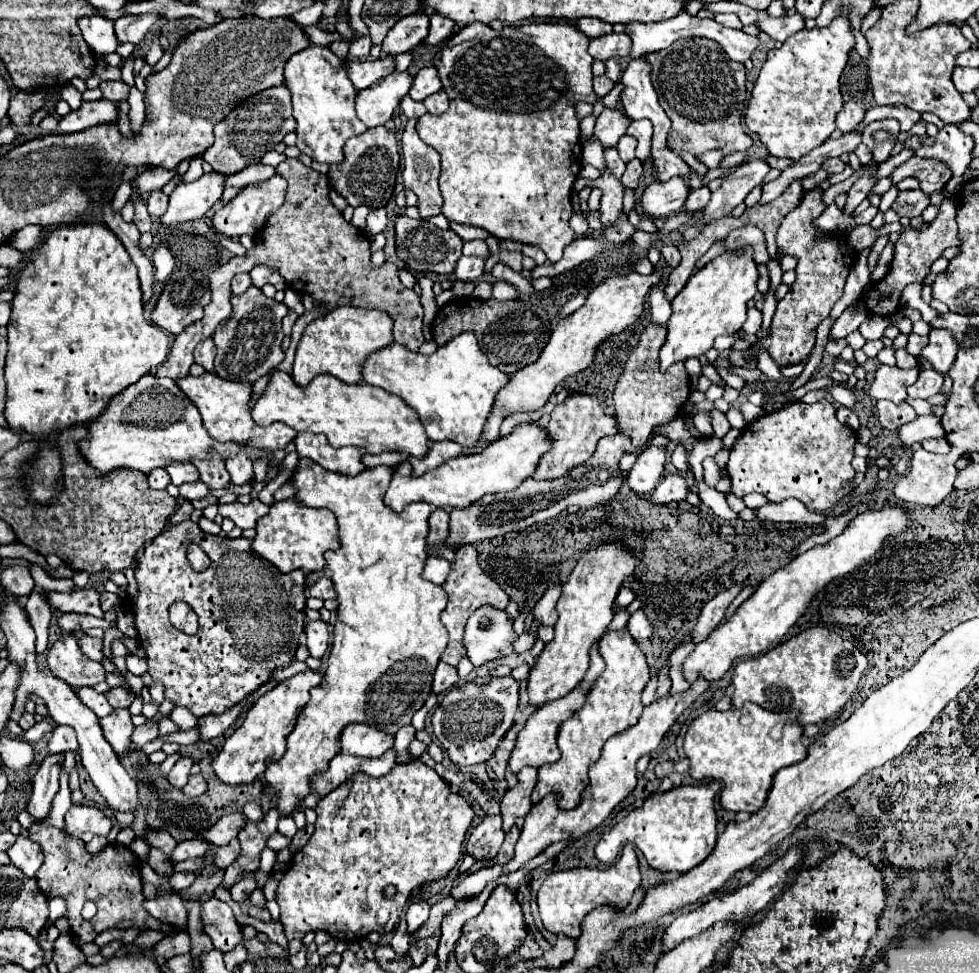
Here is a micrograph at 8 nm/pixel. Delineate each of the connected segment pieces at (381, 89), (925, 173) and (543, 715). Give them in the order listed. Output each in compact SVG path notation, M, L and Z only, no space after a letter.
M392 73L380 83L358 91L356 95L356 113L366 127L384 125L392 119L394 111L400 105L400 99L408 93L412 77L408 73Z
M910 157L906 163L902 163L900 167L896 167L890 175L892 183L898 183L906 177L916 177L920 179L920 189L926 194L934 193L938 189L942 189L948 179L952 177L950 169L934 159L922 159L922 157Z
M598 641L594 643L594 647L590 649L590 669L586 671L586 677L580 681L580 685L570 693L566 695L564 699L558 699L558 701L552 701L548 703L546 707L540 707L536 713L532 713L532 717L526 721L524 729L518 733L518 741L516 741L516 747L510 755L510 761L508 761L508 767L518 773L522 767L526 765L532 765L532 767L542 767L544 763L552 763L552 761L558 761L560 759L560 749L556 745L556 735L558 735L558 729L560 729L560 723L564 723L564 719L572 717L574 711L578 711L584 703L586 703L586 697L594 685L594 681L600 677L600 673L604 671L604 659L600 659L600 653L598 653Z

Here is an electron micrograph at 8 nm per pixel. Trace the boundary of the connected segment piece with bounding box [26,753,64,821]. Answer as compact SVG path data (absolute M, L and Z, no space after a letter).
M64 753L46 755L46 759L38 767L38 773L34 775L34 793L32 793L32 801L26 809L30 811L30 815L36 821L40 821L48 815L50 803L58 791L62 761L64 761Z

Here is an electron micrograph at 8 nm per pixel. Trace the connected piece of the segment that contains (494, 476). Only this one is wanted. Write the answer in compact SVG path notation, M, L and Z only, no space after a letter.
M520 423L510 435L492 441L484 451L468 457L454 457L420 477L412 477L412 467L402 461L394 471L384 503L394 511L402 511L402 507L412 501L426 501L442 509L468 507L486 493L506 493L516 489L524 479L534 475L542 455L548 449L552 449L552 437L544 427L538 423Z

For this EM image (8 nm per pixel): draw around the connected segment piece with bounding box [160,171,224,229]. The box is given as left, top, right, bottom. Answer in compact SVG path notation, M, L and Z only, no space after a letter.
M216 171L202 175L192 183L180 183L170 195L170 205L160 217L160 227L174 229L180 223L204 217L204 213L216 203L216 199L222 197L222 191L224 175Z

